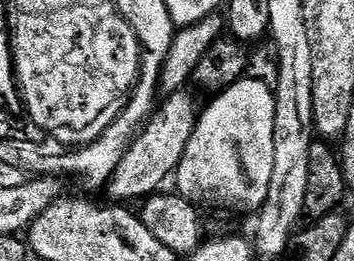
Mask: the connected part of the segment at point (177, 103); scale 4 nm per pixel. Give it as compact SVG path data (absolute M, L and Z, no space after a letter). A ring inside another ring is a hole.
M191 90L172 92L167 101L160 103L152 112L150 120L143 125L141 131L131 141L121 162L117 162L117 170L105 185L105 192L115 202L142 201L144 198L158 193L163 183L170 181L175 175L181 158L185 158L185 146L189 146L189 138L193 138L193 130L199 121L201 104L195 101Z

